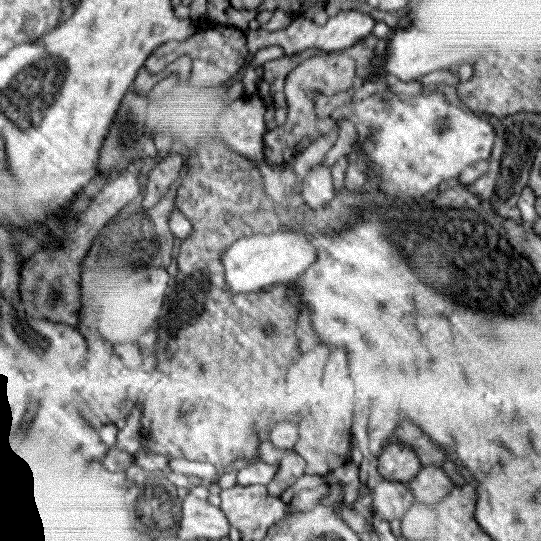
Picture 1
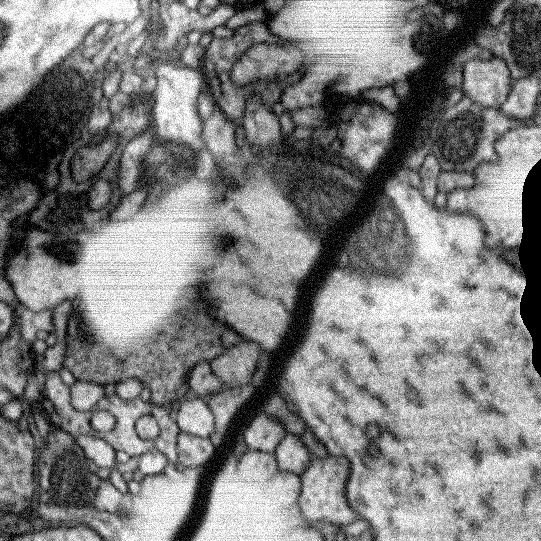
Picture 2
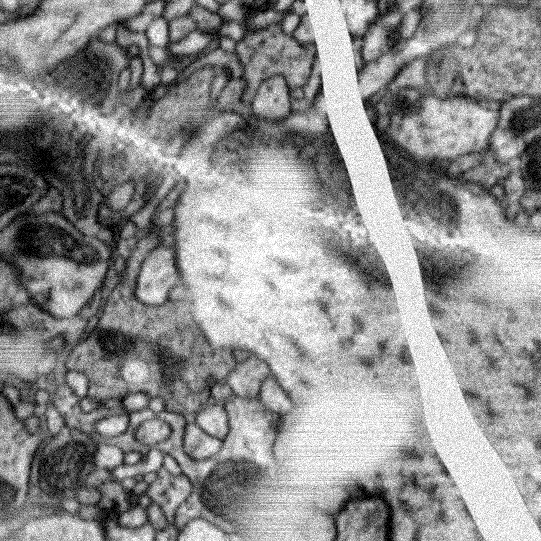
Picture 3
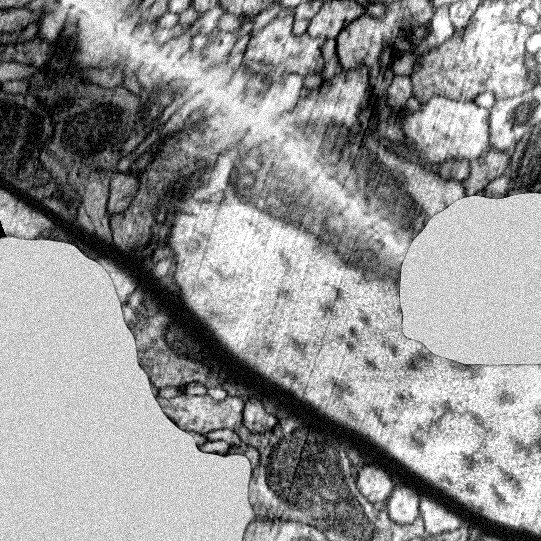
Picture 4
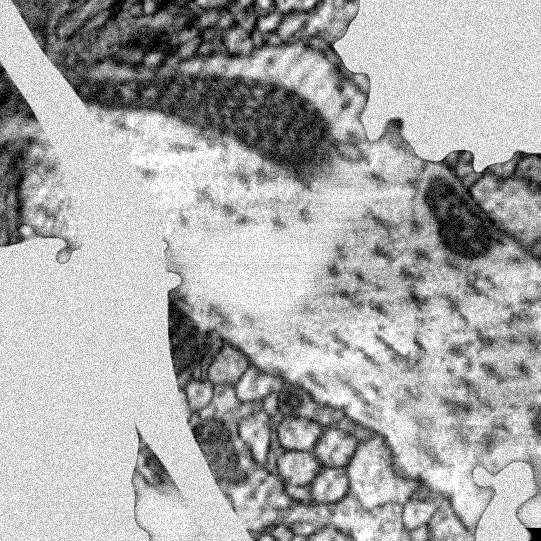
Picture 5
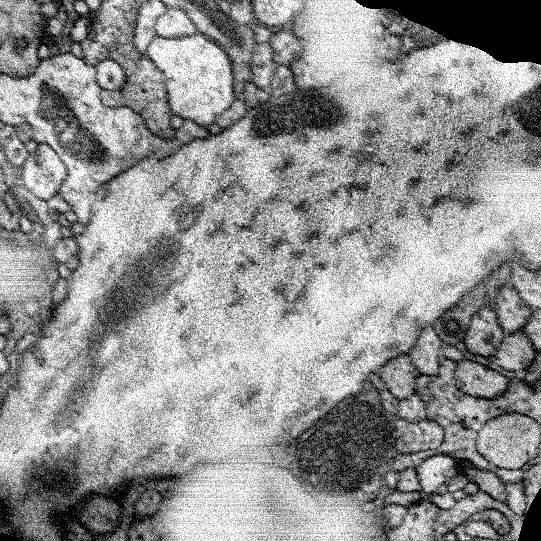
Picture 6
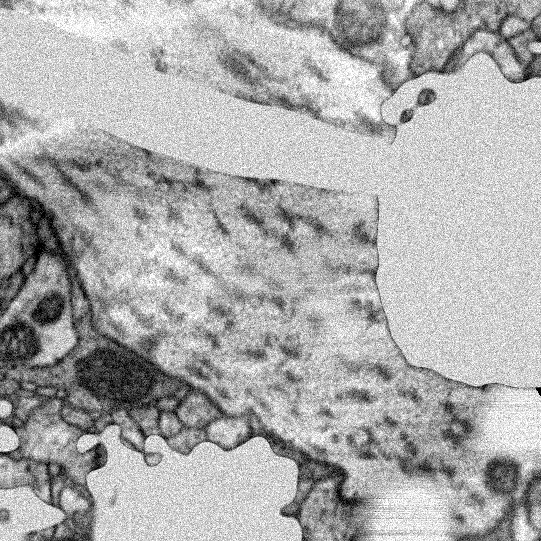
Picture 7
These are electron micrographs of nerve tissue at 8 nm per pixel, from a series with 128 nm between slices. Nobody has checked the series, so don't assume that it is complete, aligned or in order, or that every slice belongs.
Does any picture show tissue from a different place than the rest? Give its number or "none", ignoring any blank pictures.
none

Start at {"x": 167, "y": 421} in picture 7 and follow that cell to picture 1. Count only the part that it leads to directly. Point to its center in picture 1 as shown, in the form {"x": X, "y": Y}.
{"x": 284, "y": 436}

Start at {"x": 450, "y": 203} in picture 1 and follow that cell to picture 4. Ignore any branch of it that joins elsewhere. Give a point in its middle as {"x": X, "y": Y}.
{"x": 492, "y": 165}

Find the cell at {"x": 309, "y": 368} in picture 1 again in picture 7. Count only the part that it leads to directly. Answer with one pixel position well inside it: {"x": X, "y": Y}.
{"x": 196, "y": 412}

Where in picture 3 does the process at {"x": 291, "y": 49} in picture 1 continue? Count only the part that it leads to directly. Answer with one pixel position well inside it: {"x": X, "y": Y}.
{"x": 354, "y": 13}

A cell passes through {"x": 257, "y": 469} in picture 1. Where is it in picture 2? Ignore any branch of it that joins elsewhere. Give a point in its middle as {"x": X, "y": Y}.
{"x": 151, "y": 463}

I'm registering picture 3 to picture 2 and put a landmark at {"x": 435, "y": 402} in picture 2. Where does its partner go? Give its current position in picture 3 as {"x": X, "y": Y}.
{"x": 514, "y": 422}

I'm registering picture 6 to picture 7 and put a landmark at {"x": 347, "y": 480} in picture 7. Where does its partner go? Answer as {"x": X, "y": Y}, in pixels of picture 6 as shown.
{"x": 514, "y": 246}

